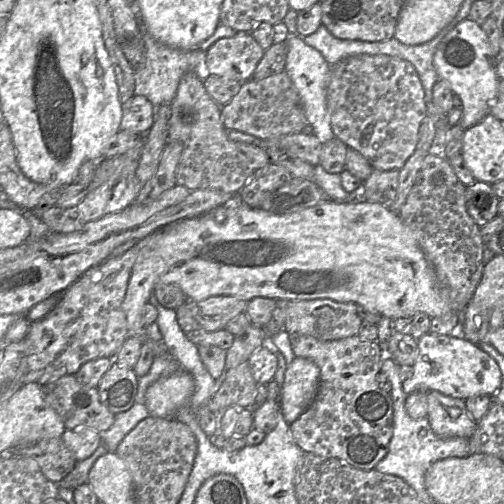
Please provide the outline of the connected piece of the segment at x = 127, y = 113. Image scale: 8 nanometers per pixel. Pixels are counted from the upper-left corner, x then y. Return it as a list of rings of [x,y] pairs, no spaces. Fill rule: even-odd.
[[[134,95],[123,105],[120,130],[134,134],[147,133],[154,121],[155,107],[141,95]]]

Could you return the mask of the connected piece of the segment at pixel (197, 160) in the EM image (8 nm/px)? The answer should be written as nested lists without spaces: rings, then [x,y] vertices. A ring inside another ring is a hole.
[[[195,72],[183,75],[169,107],[167,143],[179,141],[183,144],[176,169],[176,185],[190,190],[210,189],[238,194],[255,171],[270,163],[268,154],[259,143],[245,144],[228,138],[221,120],[222,106],[209,96]]]

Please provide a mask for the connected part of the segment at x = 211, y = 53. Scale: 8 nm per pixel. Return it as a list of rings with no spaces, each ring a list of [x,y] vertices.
[[[237,32],[233,37],[219,39],[206,51],[205,71],[208,75],[245,82],[252,78],[264,51],[250,32]]]

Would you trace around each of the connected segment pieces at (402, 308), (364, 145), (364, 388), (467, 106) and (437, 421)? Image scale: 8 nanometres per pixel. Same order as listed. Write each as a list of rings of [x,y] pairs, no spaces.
[[[329,199],[284,215],[251,208],[240,202],[237,206],[222,206],[193,218],[178,220],[151,233],[143,239],[122,303],[129,335],[147,338],[141,324],[141,312],[154,287],[160,283],[180,288],[187,300],[192,301],[211,296],[234,296],[247,302],[256,297],[287,301],[331,299],[354,303],[391,320],[412,319],[418,312],[430,318],[456,312],[441,292],[435,271],[411,229],[398,214],[370,202]]]
[[[356,55],[331,65],[327,81],[327,107],[334,136],[358,151],[372,166],[382,171],[400,170],[418,147],[418,132],[426,117],[424,89],[414,66],[389,55]]]
[[[289,335],[295,357],[315,363],[320,370],[316,396],[310,406],[289,425],[292,436],[303,452],[327,458],[337,458],[350,466],[370,471],[387,455],[393,435],[393,402],[389,393],[378,387],[376,375],[381,370],[385,355],[384,348],[377,341],[362,341],[352,336],[339,340],[321,341],[313,336]]]
[[[470,18],[457,24],[438,45],[433,62],[440,79],[447,81],[462,101],[463,114],[459,123],[462,127],[468,129],[490,113],[500,79],[496,72],[495,52],[480,25]]]
[[[428,391],[427,418],[433,432],[442,438],[469,438],[477,428],[477,422],[468,414],[464,399]]]

